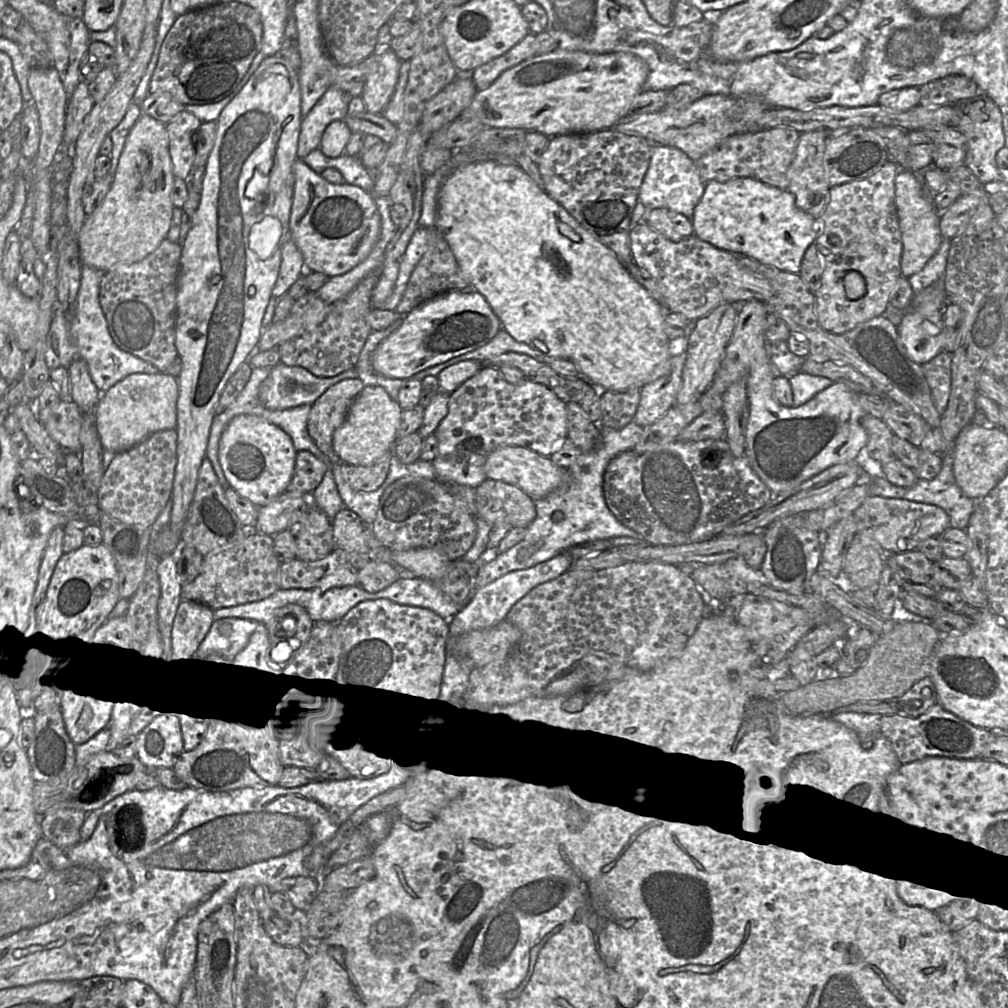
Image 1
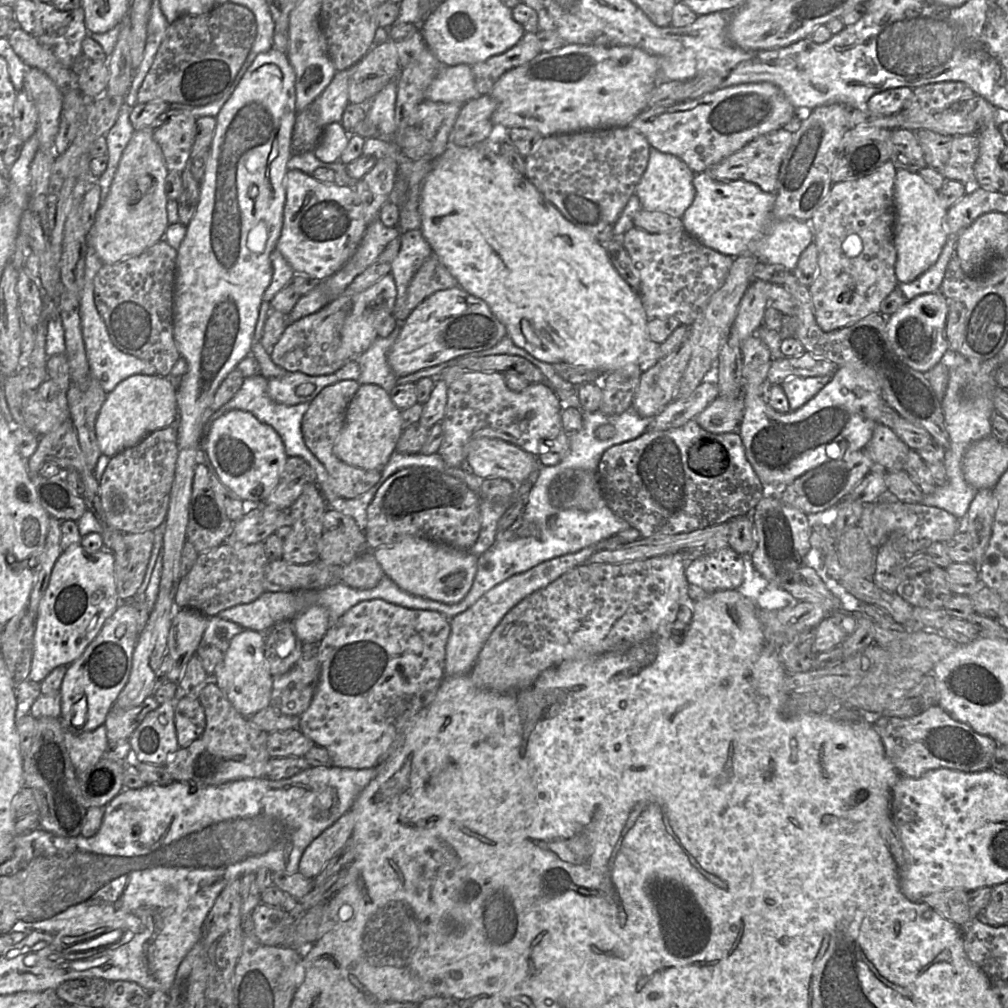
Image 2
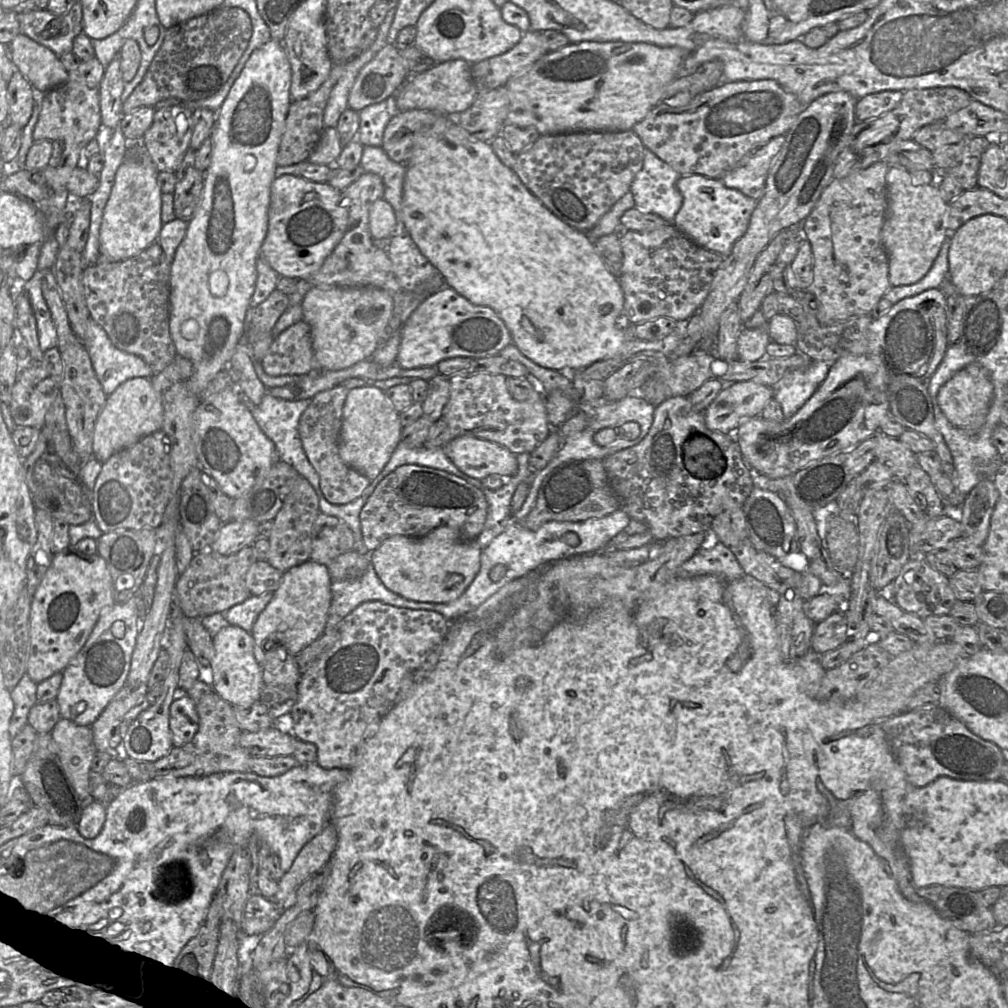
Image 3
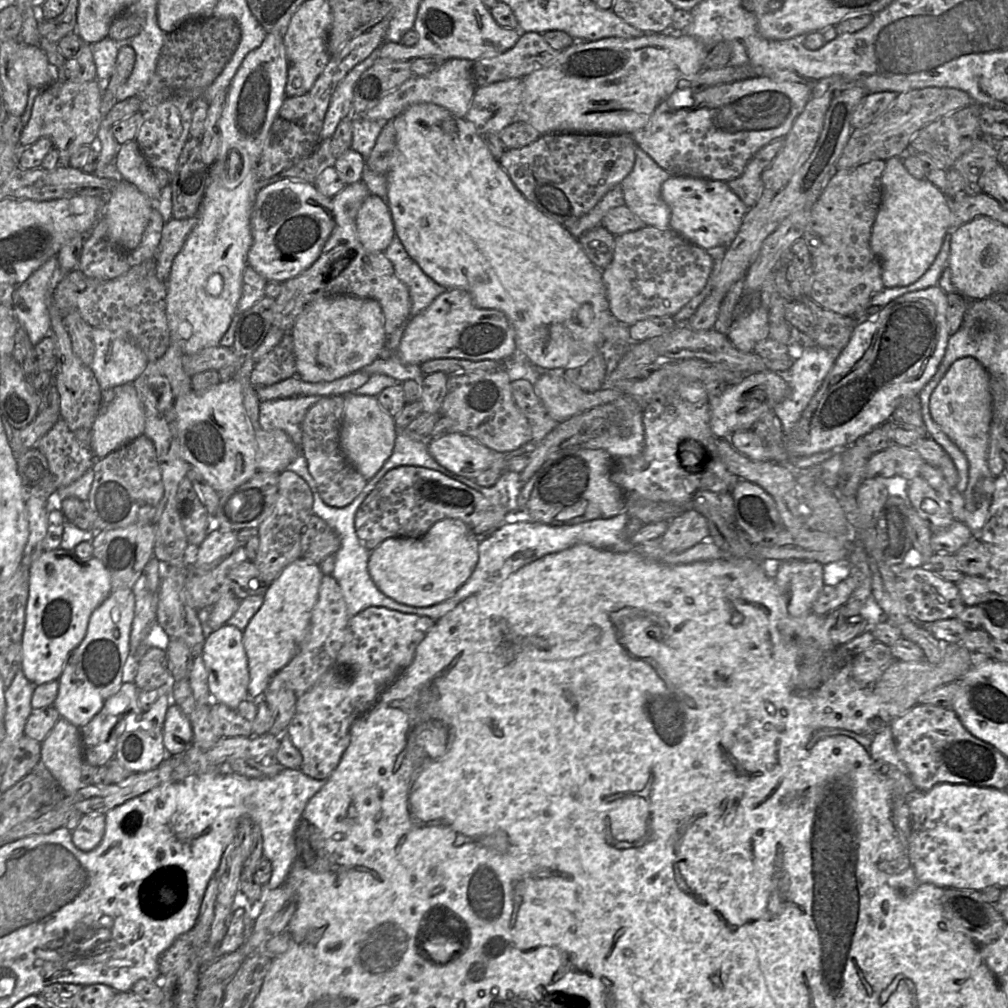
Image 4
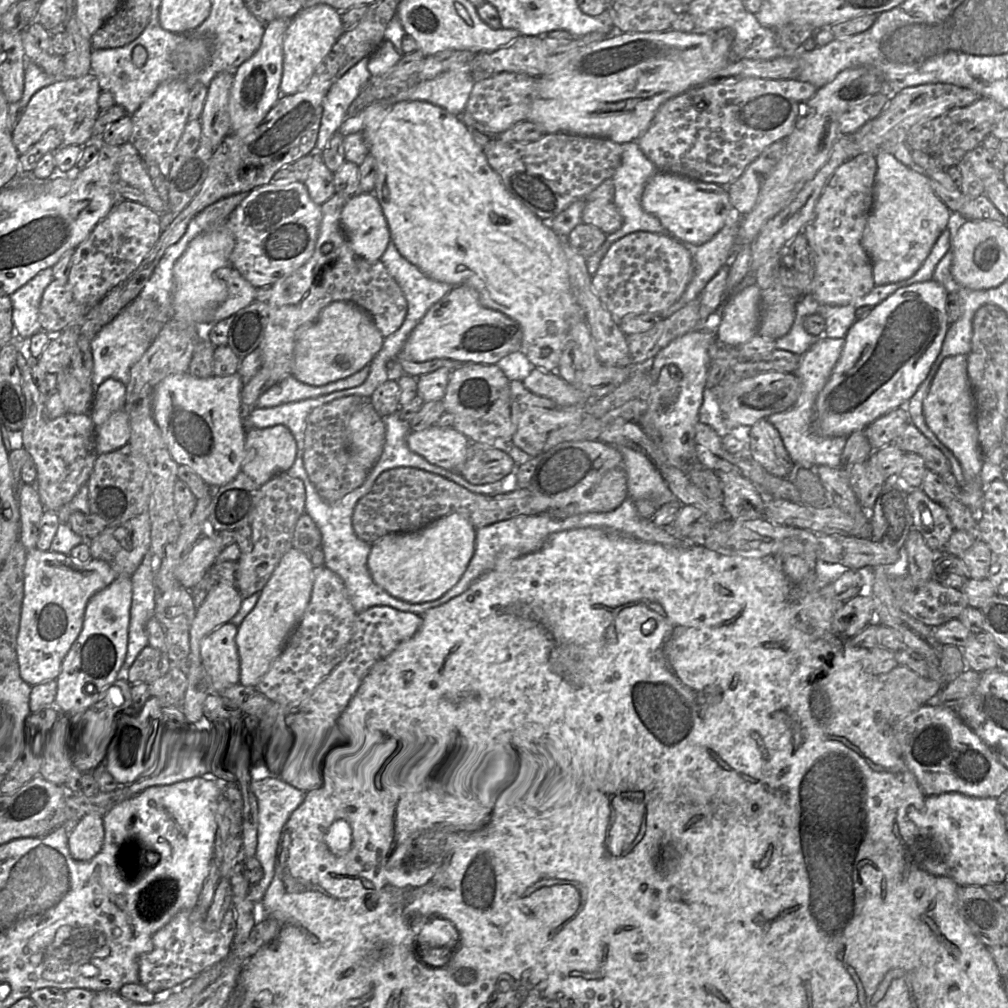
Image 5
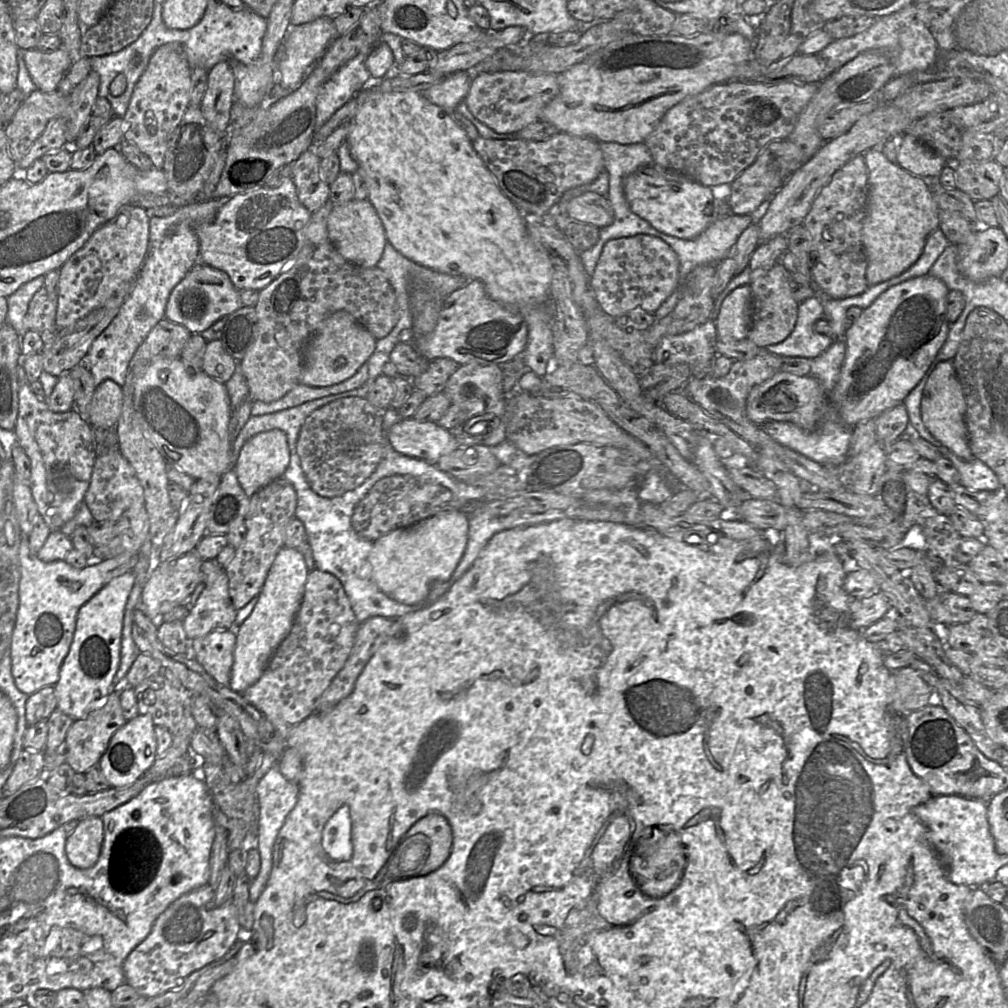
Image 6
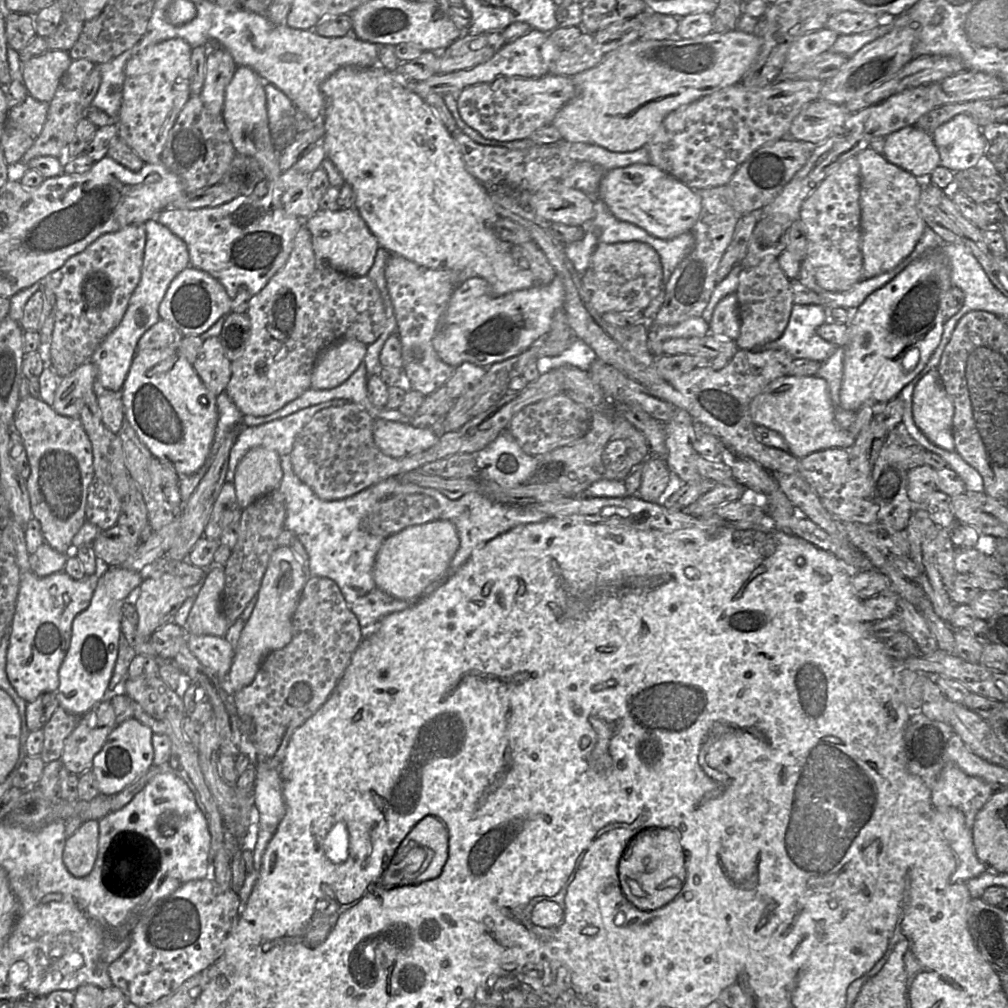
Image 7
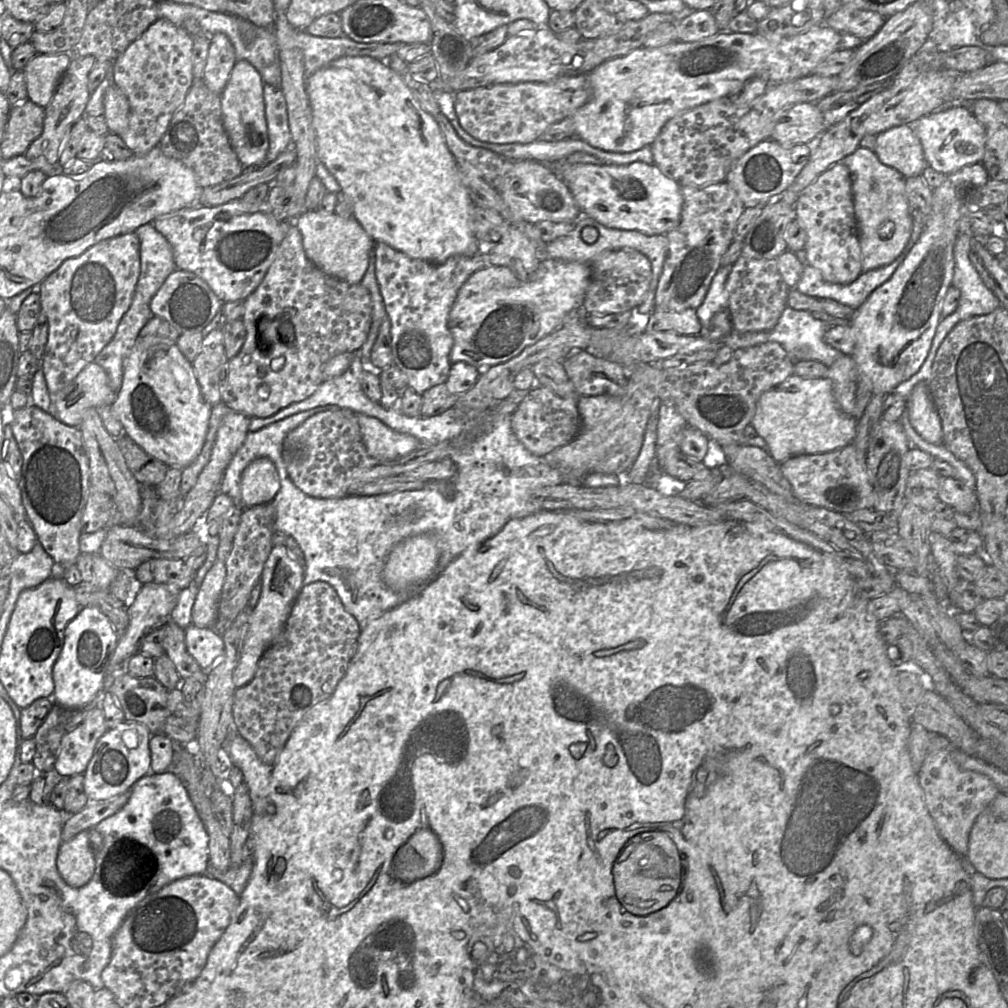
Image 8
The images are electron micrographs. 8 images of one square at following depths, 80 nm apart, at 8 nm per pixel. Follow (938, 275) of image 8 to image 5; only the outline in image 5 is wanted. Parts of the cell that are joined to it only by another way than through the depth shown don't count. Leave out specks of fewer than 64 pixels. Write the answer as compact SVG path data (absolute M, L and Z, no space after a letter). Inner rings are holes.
M934 279L914 283L896 290L877 304L866 318L855 321L845 336L840 358L816 400L816 433L828 437L848 437L855 431L865 430L891 410L906 406L942 350L950 326L946 311L947 294L946 289Z

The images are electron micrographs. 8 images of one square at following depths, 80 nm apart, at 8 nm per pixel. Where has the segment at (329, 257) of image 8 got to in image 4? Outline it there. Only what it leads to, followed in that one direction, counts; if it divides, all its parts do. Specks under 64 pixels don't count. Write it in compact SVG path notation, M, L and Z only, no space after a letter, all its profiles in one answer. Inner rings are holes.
M369 194L356 216L356 230L363 247L369 252L385 252L395 237L387 202Z

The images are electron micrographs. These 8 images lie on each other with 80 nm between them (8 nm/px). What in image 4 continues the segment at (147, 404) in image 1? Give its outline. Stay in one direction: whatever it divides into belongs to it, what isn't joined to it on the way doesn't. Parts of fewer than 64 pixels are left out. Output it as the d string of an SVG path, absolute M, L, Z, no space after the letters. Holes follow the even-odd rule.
M133 383L118 387L115 398L97 416L91 429L91 445L96 459L103 459L141 435L145 430L145 413Z

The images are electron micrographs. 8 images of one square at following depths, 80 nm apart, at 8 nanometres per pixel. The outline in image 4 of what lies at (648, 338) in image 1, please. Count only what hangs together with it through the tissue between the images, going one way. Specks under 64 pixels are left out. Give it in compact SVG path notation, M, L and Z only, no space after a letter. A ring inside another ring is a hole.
M432 103L408 107L393 119L396 131L394 161L387 177L387 198L394 224L395 236L399 238L408 255L423 272L446 289L467 291L473 303L480 309L495 309L502 312L515 331L516 350L541 370L565 370L583 366L603 346L603 329L609 322L609 302L602 270L596 267L575 238L562 224L547 217L530 203L515 187L507 172L492 155L476 127L464 117L458 117L445 108Z

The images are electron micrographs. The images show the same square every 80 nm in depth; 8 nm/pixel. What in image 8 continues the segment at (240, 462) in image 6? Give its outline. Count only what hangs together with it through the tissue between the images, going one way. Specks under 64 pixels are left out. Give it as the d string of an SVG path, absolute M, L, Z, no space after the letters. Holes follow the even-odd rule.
M266 457L253 460L241 477L241 496L245 507L270 502L279 490L278 472Z

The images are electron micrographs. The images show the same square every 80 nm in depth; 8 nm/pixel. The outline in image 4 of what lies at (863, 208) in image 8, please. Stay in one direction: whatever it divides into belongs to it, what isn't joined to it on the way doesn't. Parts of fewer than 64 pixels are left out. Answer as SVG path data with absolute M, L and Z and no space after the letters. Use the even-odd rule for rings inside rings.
M897 156L885 160L881 184L882 201L872 226L870 247L880 261L883 285L907 286L927 271L945 236L951 233L951 199L925 178L912 176Z

